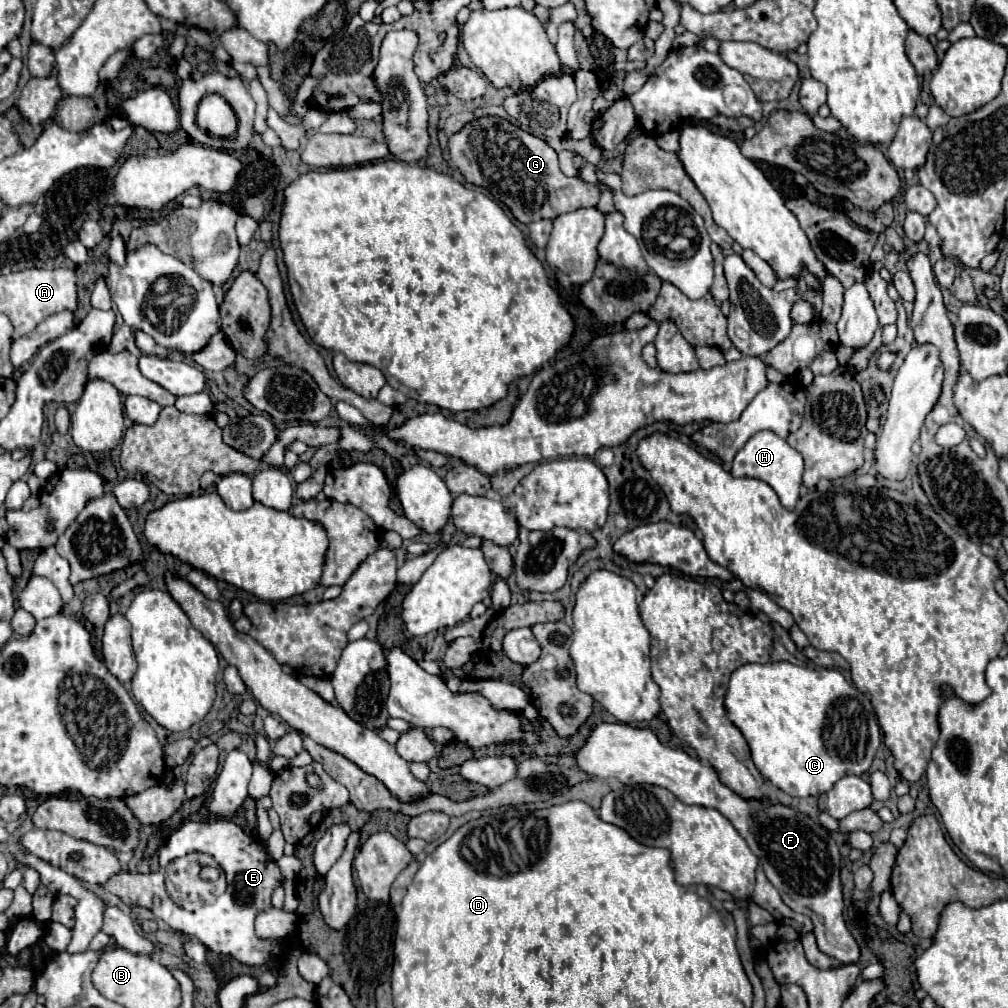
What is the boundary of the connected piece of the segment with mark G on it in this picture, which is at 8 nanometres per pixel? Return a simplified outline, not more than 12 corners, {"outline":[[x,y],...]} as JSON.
{"outline":[[502,117],[448,139],[466,181],[520,223],[596,205],[556,151]]}

